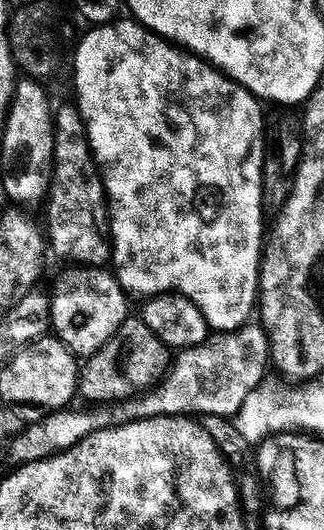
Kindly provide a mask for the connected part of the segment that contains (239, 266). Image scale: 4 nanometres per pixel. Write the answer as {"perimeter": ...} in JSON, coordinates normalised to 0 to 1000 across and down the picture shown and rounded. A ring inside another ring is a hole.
{"perimeter":[[[377,30],[318,49],[278,49],[269,58],[228,94],[228,177],[241,183],[235,198],[247,219],[265,228],[278,285],[302,308],[315,351],[327,358],[352,523],[364,526],[377,545],[404,557],[460,558],[525,549],[565,555],[580,566],[593,566],[593,574],[605,574],[605,581],[617,581],[651,625],[731,623],[735,617],[762,613],[775,606],[778,579],[796,560],[796,504],[809,492],[815,462],[815,402],[806,385],[812,194],[738,155],[719,155],[707,143],[651,125],[636,111],[475,64],[410,32]]]}

